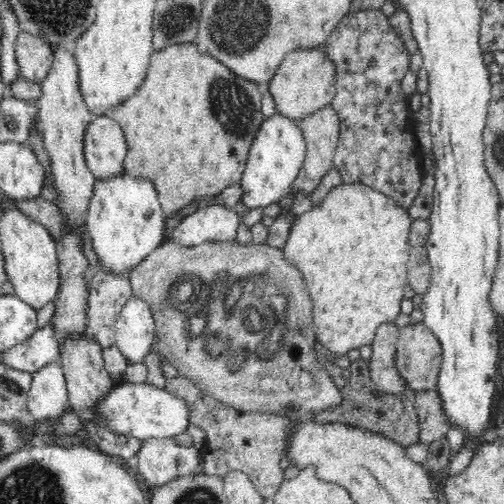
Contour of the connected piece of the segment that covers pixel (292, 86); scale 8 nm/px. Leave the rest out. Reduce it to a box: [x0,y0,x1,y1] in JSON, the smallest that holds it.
[267,43,337,120]

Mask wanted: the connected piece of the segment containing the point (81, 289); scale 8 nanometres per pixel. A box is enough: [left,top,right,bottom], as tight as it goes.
[52,234,92,340]

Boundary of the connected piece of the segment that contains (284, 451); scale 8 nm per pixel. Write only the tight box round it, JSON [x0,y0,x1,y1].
[163,373,303,499]

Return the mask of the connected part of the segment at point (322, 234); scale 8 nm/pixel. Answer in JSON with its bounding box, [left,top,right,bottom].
[281,180,412,354]

